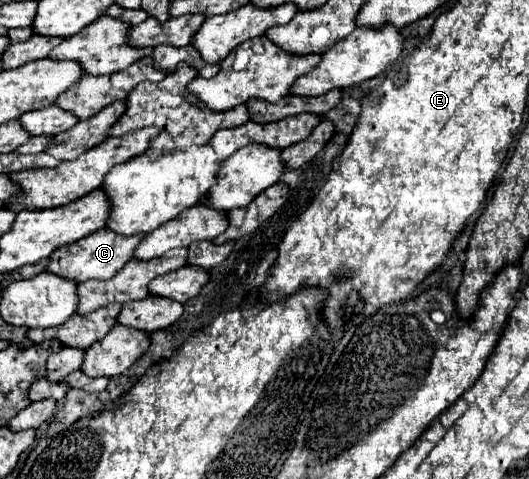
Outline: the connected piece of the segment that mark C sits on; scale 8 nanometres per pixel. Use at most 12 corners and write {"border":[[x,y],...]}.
{"border":[[104,227],[56,249],[48,271],[76,279],[112,279],[144,235]]}

